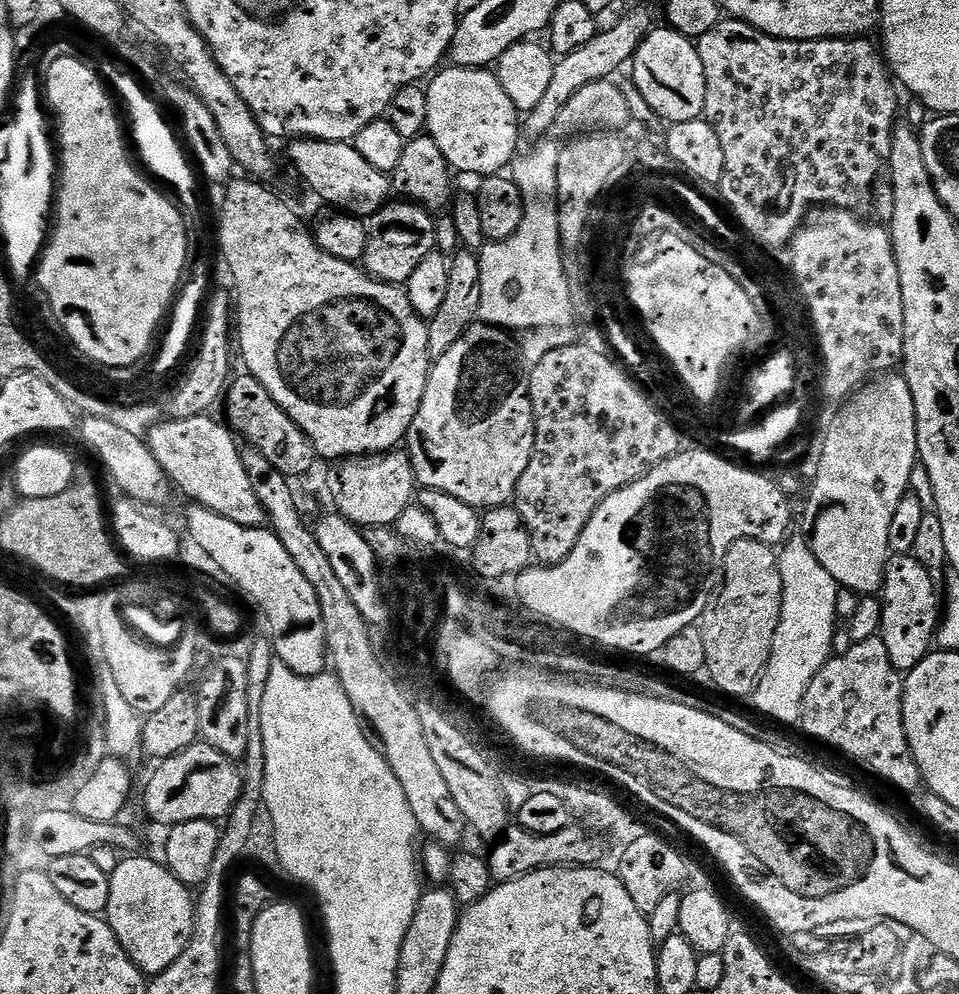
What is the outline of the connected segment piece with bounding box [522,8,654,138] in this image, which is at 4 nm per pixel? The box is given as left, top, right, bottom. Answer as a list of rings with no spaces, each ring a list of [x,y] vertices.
[[[636,8],[633,12],[626,13],[613,28],[608,28],[605,32],[604,29],[597,31],[596,36],[590,38],[590,42],[586,42],[586,46],[578,46],[578,50],[574,50],[569,56],[560,56],[556,60],[556,69],[553,76],[550,77],[550,86],[546,90],[542,102],[538,102],[538,106],[534,106],[534,110],[523,117],[523,131],[527,135],[529,132],[532,138],[540,138],[551,133],[556,127],[556,119],[562,106],[566,106],[566,102],[570,102],[570,98],[574,98],[574,94],[579,88],[593,84],[595,80],[607,80],[615,77],[615,72],[624,63],[627,65],[633,59],[639,44],[653,28],[654,22],[652,22],[651,14],[644,8]]]

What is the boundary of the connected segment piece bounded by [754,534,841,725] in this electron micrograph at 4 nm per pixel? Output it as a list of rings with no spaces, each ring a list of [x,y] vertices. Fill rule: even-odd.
[[[789,535],[779,549],[778,559],[782,574],[782,614],[774,634],[770,662],[756,684],[754,701],[762,715],[780,724],[795,725],[814,674],[833,657],[831,642],[838,629],[835,602],[841,587],[830,578],[826,566],[814,558],[807,535]]]

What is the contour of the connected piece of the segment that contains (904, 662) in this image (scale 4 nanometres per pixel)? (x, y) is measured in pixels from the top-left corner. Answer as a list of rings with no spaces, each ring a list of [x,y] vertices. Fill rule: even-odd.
[[[896,554],[884,567],[882,585],[881,626],[879,635],[884,637],[890,662],[901,674],[907,674],[921,664],[933,651],[938,621],[942,615],[938,603],[937,581],[911,554]]]

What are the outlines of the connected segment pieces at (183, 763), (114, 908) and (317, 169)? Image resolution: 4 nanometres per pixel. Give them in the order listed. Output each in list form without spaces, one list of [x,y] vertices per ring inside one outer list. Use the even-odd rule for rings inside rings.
[[[203,742],[192,744],[177,756],[169,756],[159,767],[160,769],[148,780],[148,789],[144,792],[144,804],[148,807],[149,818],[157,820],[160,824],[166,824],[165,826],[184,824],[191,820],[223,821],[231,814],[243,788],[243,778],[237,761],[223,756],[221,752],[214,750],[214,746]]]
[[[129,855],[121,859],[120,864],[110,873],[110,902],[106,919],[114,930],[118,942],[126,950],[128,957],[134,961],[145,977],[157,976],[166,966],[186,950],[196,933],[196,900],[188,892],[189,885],[182,883],[171,869],[159,860],[147,860],[147,855]]]
[[[296,138],[291,141],[292,144],[288,148],[288,156],[292,159],[292,164],[296,167],[296,172],[312,187],[312,192],[336,210],[343,210],[349,214],[355,214],[361,218],[367,218],[390,200],[390,180],[387,175],[378,170],[374,170],[374,166],[370,166],[370,162],[366,162],[366,158],[362,158],[362,154],[358,154],[355,143],[345,142],[342,140],[310,140],[307,138]]]

